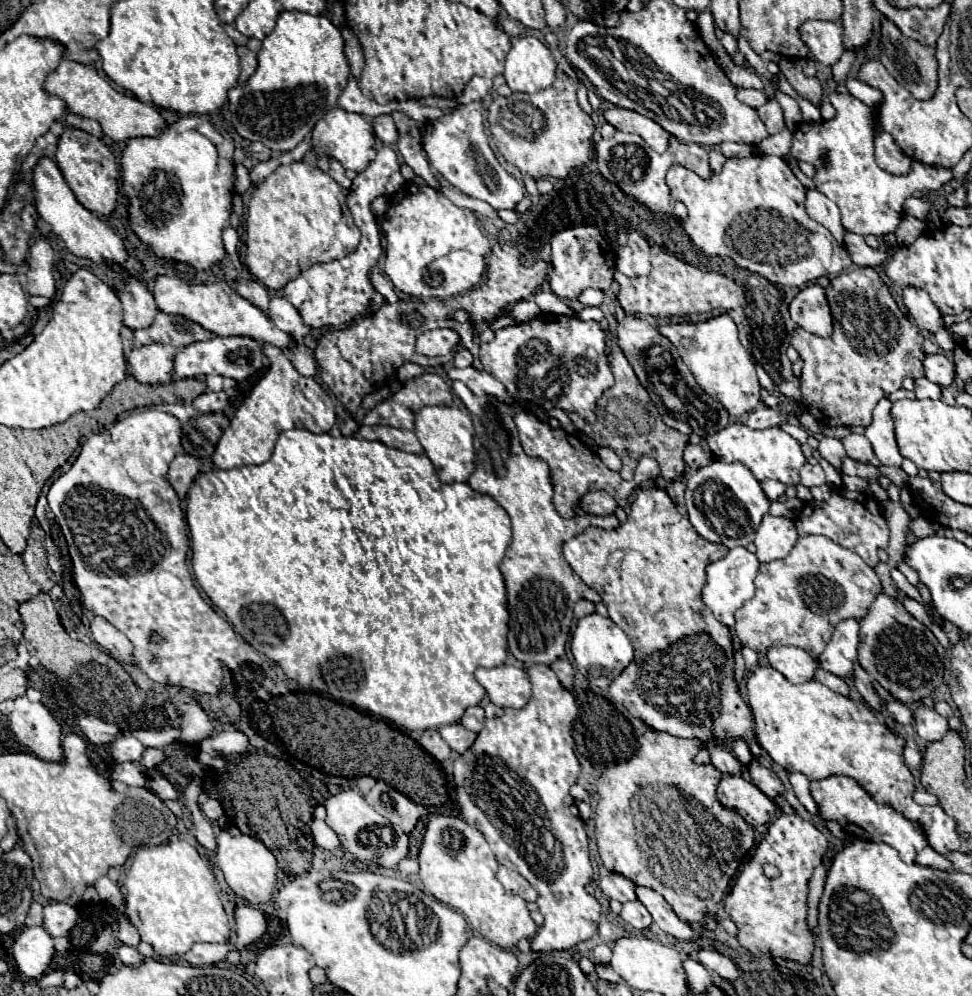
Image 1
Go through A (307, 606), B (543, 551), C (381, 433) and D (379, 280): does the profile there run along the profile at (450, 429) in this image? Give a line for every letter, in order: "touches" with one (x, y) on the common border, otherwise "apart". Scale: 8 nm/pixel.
A: touches (437, 473)
B: touches (473, 438)
C: touches (419, 441)
D: apart

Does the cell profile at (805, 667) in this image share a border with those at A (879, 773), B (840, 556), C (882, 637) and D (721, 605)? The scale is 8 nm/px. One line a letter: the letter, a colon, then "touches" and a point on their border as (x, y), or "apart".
A: touches (785, 676)
B: touches (793, 646)
C: apart
D: apart

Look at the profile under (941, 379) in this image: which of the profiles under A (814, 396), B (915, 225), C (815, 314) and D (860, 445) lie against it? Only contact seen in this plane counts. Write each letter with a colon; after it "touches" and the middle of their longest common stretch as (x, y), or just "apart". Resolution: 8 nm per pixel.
A: touches (923, 365)
B: apart
C: apart
D: apart

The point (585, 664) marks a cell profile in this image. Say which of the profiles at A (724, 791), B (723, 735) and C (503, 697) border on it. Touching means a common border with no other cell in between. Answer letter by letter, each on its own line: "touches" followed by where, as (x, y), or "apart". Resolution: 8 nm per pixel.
A: apart
B: touches (631, 646)
C: apart

